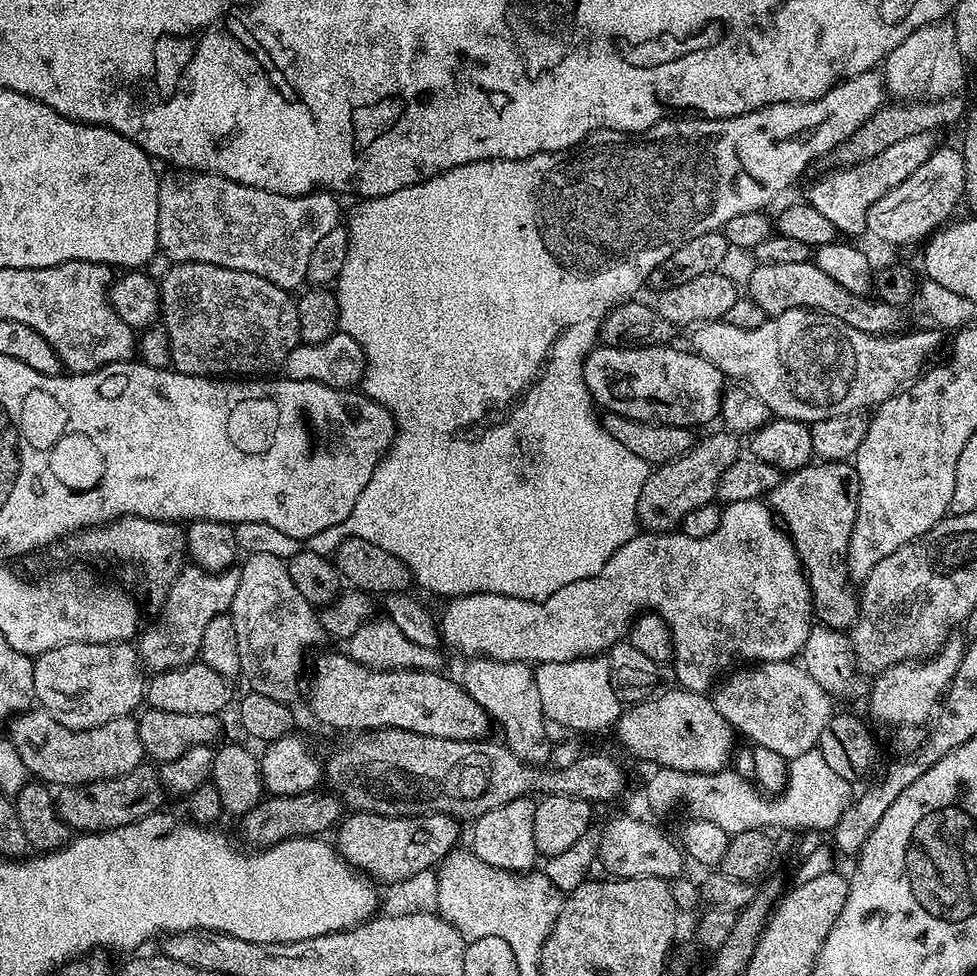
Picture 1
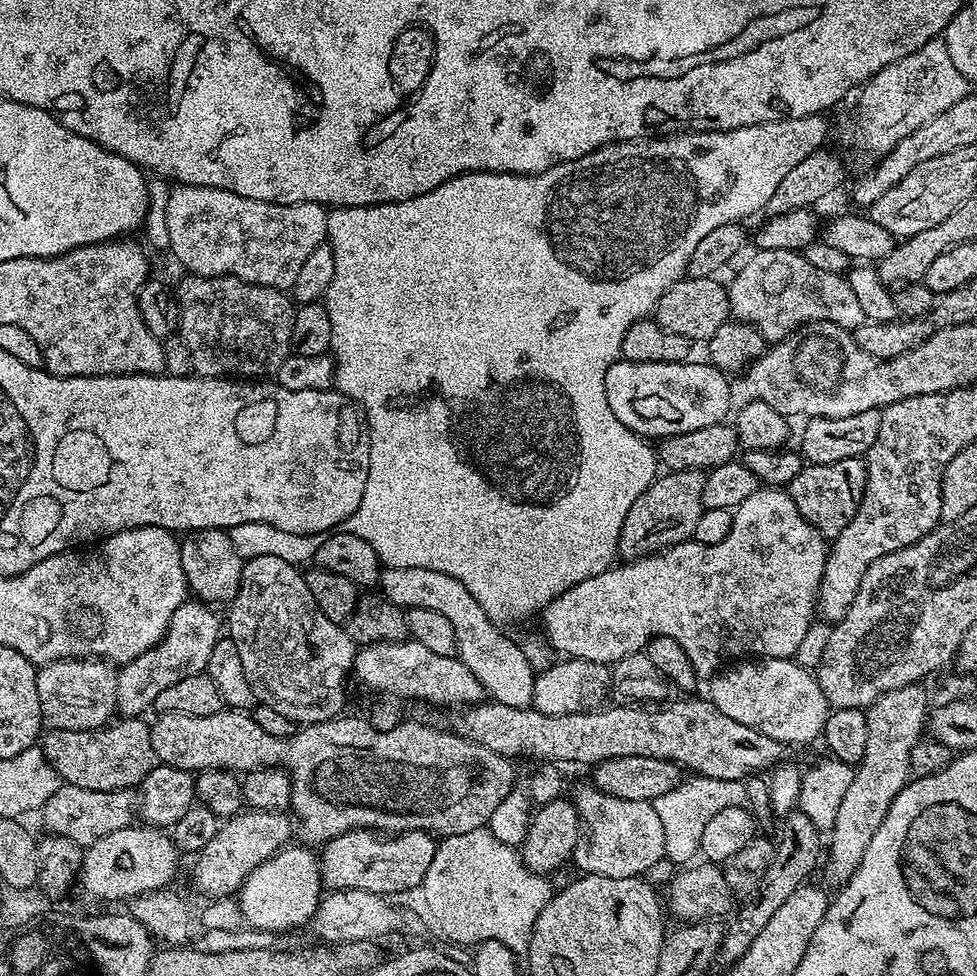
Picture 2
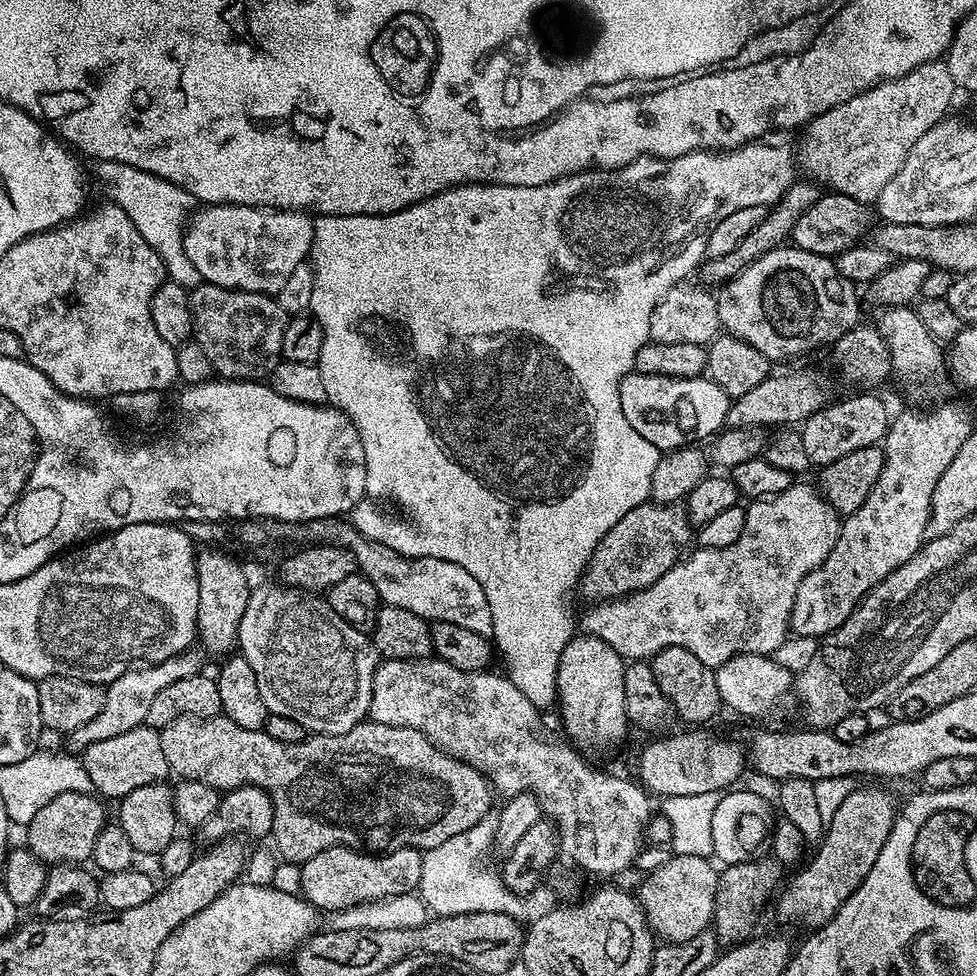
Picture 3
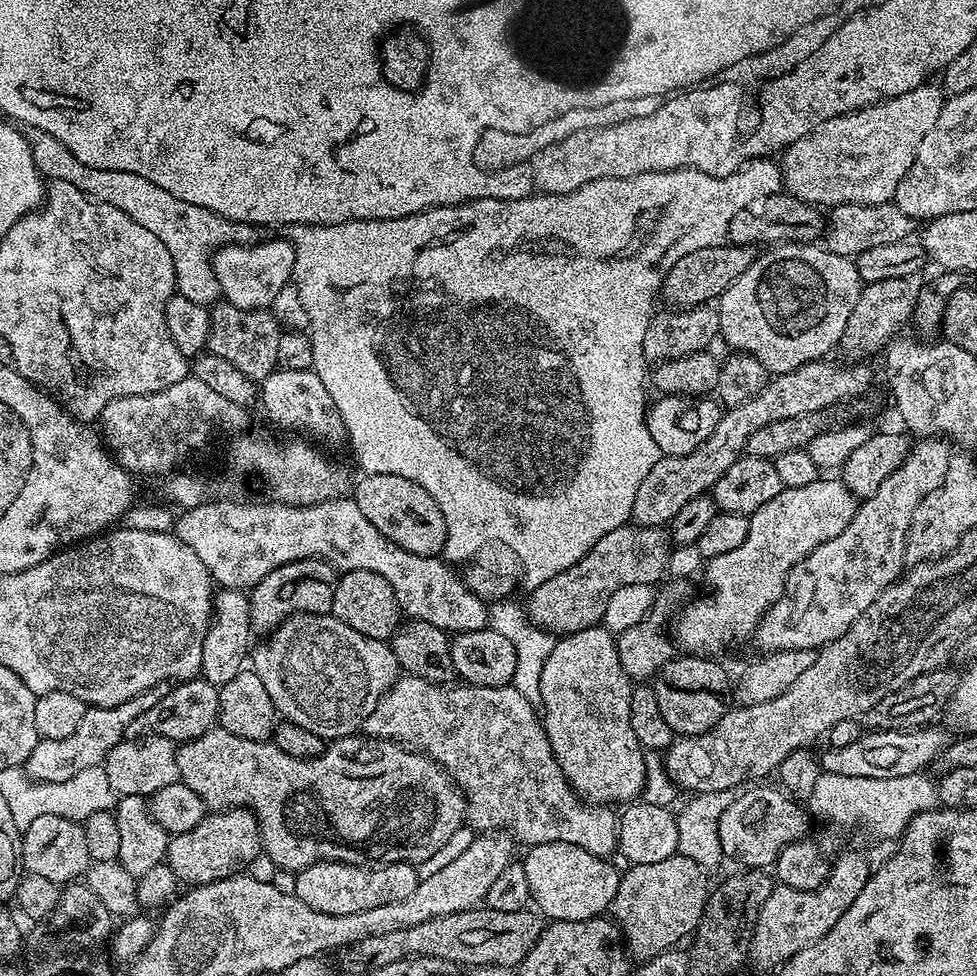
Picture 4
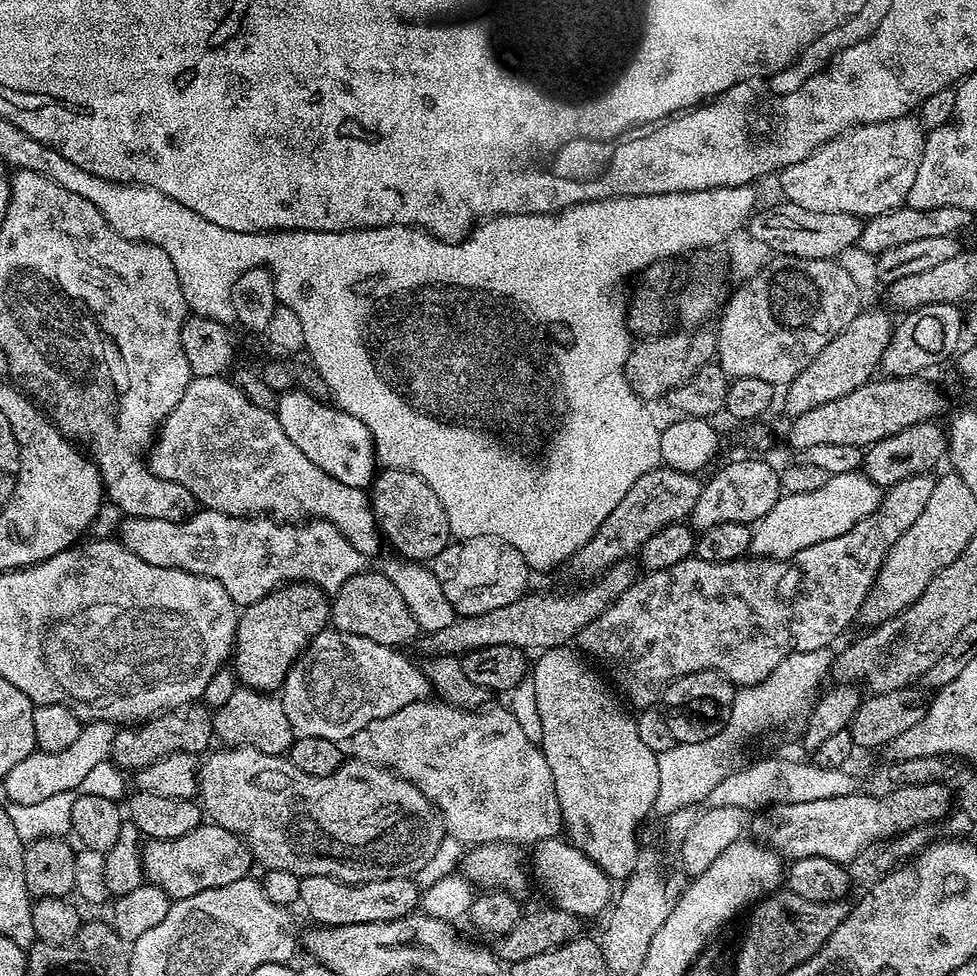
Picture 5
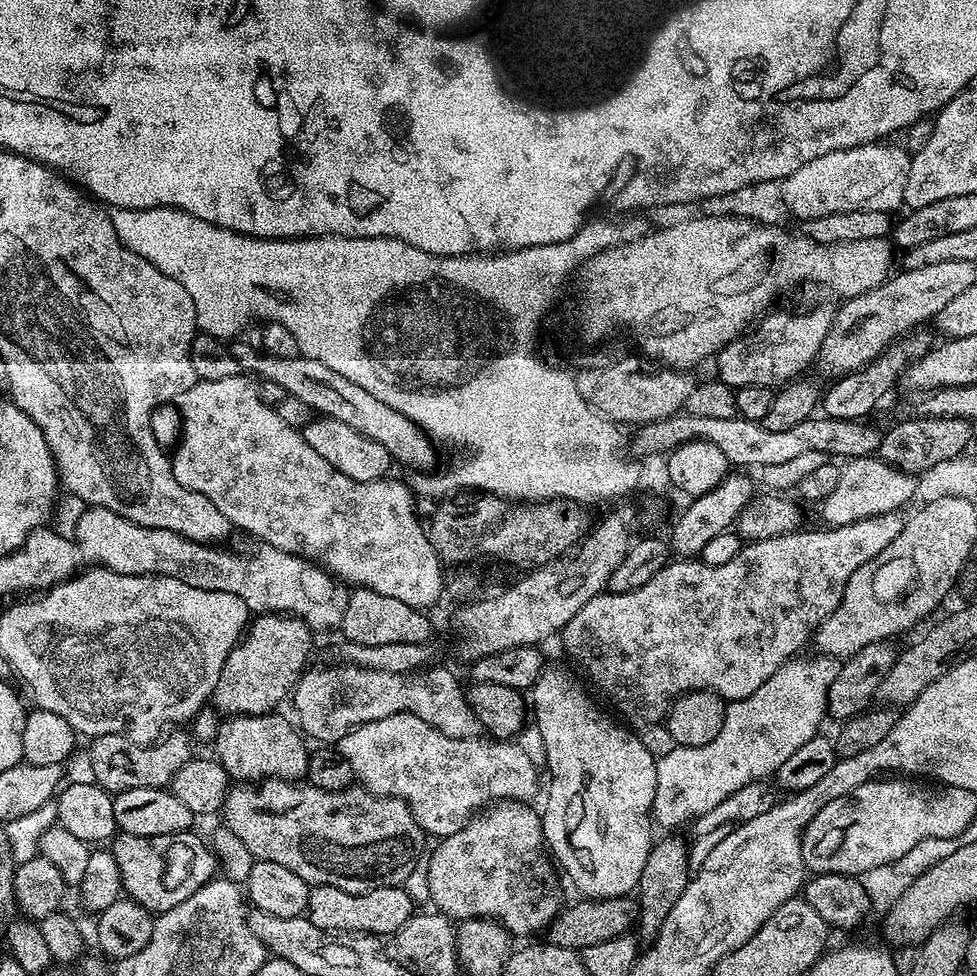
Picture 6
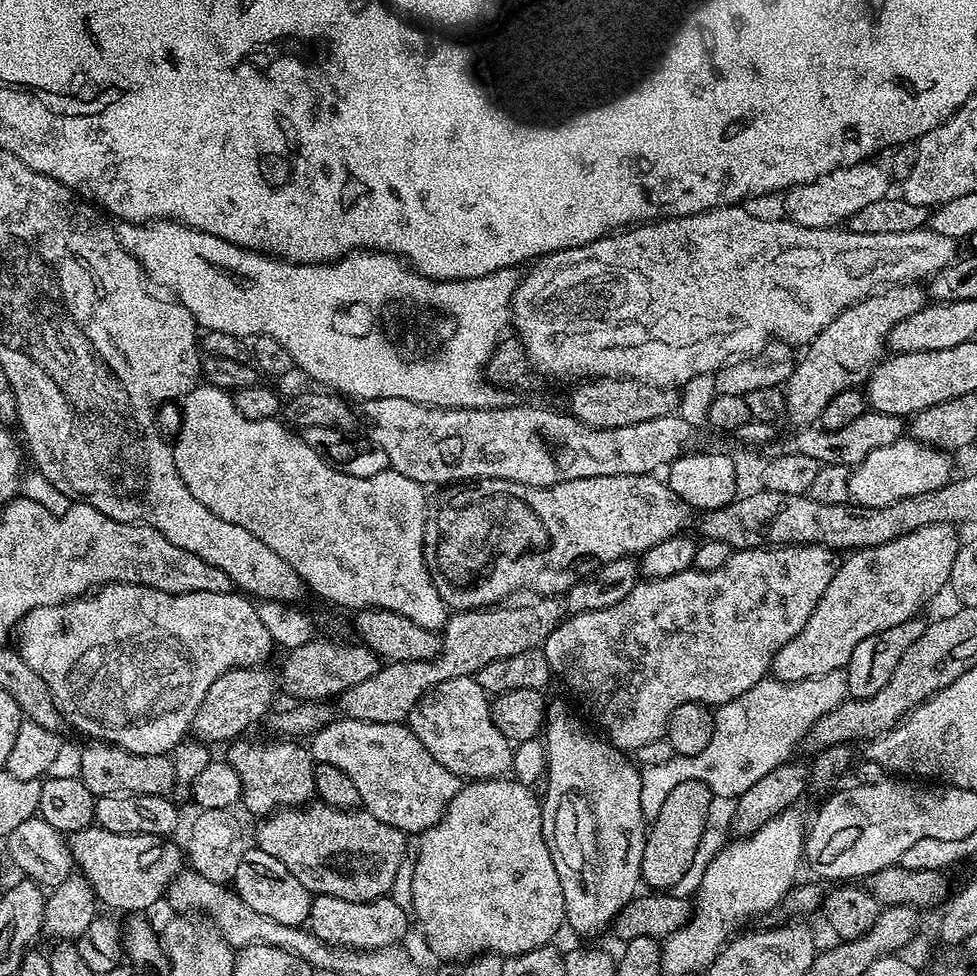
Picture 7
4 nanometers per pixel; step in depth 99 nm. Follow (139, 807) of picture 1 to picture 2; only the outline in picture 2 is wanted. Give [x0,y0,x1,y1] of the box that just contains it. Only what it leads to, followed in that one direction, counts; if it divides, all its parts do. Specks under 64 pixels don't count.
[42,783,138,846]

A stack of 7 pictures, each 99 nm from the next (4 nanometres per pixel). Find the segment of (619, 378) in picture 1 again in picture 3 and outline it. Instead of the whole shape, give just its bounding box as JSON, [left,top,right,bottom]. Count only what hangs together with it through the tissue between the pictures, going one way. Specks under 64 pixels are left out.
[620,370,730,450]

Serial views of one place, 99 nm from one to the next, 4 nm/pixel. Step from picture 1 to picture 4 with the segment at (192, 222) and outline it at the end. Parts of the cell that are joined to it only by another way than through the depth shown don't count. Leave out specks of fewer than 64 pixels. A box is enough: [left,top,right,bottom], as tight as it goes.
[212,240,294,310]

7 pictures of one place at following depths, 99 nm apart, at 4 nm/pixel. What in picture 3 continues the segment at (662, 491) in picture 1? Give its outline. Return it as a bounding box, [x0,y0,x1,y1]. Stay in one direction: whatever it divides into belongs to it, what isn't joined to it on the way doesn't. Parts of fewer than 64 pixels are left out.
[578,502,694,602]

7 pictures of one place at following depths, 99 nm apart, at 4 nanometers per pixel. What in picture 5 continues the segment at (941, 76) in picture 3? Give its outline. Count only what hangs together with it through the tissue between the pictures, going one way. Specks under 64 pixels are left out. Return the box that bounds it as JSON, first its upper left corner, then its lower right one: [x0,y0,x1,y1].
[778,115,925,218]

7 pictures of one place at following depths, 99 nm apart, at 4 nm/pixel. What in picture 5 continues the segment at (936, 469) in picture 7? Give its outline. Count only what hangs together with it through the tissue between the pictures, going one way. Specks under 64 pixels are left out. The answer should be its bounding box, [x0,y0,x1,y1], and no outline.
[751,470,882,560]

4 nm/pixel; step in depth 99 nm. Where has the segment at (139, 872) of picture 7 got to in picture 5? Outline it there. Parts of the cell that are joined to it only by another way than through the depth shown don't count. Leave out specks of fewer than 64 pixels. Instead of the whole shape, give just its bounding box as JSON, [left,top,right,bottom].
[140,822,254,902]

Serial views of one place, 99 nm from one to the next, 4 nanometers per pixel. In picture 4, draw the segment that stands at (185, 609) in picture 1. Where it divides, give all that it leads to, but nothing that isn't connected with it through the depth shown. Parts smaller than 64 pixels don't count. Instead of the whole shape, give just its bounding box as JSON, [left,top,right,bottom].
[22,684,168,782]

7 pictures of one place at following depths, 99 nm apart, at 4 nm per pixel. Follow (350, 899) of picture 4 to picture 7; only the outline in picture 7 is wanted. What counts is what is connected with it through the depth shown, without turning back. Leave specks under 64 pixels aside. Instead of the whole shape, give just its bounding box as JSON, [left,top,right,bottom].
[307,896,409,952]

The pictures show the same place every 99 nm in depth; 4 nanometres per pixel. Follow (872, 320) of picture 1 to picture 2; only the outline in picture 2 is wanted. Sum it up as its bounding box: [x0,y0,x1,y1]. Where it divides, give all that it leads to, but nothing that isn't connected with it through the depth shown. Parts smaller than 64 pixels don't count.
[727,251,865,341]

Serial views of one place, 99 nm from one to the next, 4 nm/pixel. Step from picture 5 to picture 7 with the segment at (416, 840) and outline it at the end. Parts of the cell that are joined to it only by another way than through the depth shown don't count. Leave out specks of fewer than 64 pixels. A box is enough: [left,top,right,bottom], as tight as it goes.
[257,802,410,902]

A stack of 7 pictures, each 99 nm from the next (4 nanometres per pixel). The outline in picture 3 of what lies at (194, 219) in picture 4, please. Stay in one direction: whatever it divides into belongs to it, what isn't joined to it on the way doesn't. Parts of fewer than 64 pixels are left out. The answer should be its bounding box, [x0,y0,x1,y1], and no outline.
[94,160,201,290]

